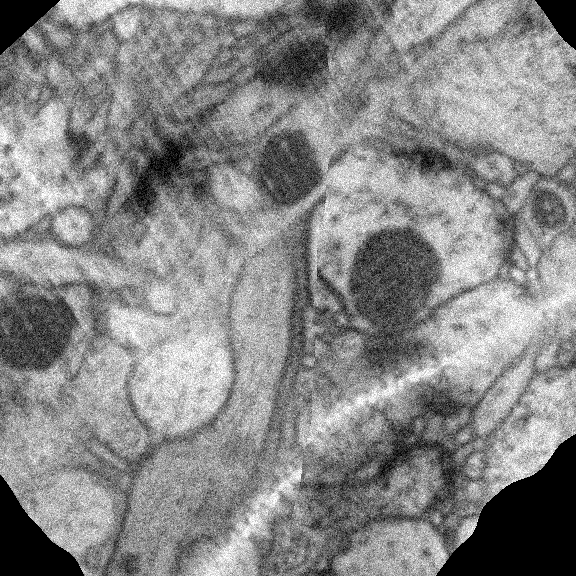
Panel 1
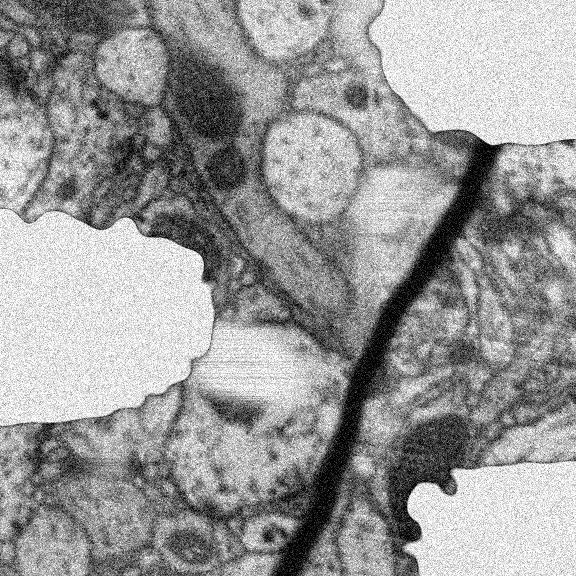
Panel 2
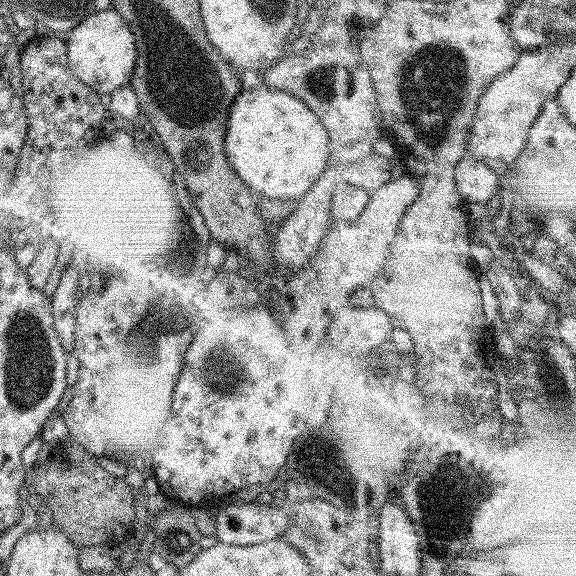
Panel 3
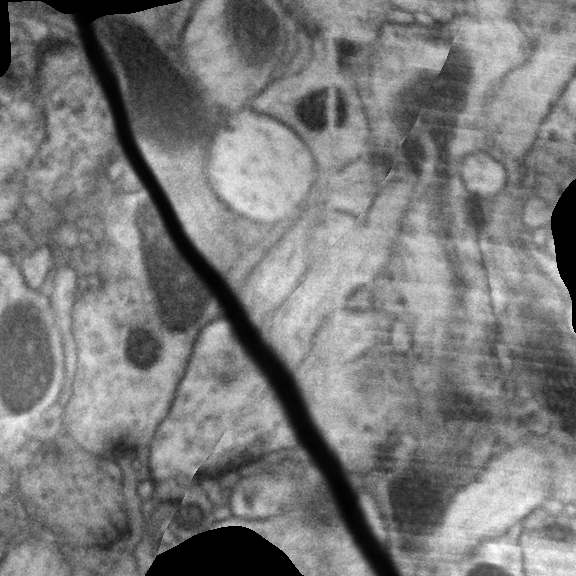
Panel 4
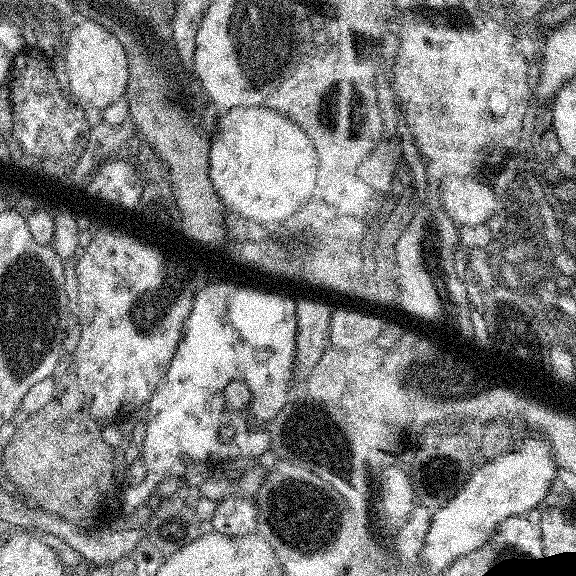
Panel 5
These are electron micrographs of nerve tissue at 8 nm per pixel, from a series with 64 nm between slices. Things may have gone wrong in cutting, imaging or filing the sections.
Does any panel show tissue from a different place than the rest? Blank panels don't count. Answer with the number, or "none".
none

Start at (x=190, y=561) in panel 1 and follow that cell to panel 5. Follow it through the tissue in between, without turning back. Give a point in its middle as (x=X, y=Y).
(x=97, y=64)

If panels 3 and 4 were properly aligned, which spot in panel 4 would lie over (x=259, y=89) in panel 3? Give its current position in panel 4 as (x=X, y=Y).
(x=246, y=116)

